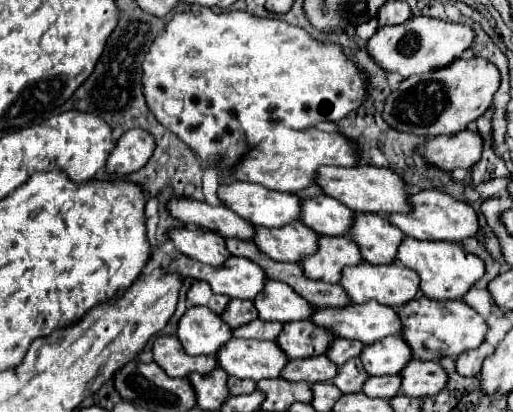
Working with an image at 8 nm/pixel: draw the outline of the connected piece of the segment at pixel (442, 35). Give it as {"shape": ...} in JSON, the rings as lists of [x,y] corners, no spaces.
{"shape":[[[410,17],[402,25],[378,27],[378,31],[368,39],[368,55],[386,73],[398,73],[400,77],[422,75],[438,67],[450,65],[458,59],[474,41],[474,29],[470,25],[446,23],[432,17]]]}

